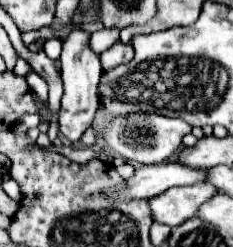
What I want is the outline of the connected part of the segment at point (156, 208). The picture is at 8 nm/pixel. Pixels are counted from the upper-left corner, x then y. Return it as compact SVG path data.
M200 183L200 185L184 185L184 187L172 187L152 199L148 199L152 219L168 225L168 227L178 227L184 223L188 217L194 217L196 209L210 199L216 193L216 189L210 183Z

